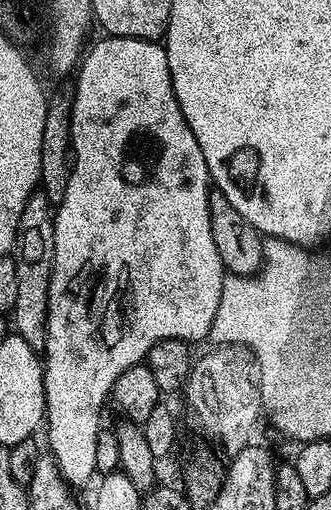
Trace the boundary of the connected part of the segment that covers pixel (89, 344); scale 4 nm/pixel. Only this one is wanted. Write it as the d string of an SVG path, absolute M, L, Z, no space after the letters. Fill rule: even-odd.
M103 35L94 45L85 49L76 69L78 81L72 84L74 101L70 115L70 147L72 163L68 190L57 204L53 213L55 230L55 256L48 286L46 344L42 381L46 391L46 414L44 433L50 443L49 455L54 457L60 474L71 489L79 490L96 476L96 438L102 424L102 407L108 404L108 397L114 391L114 383L124 370L143 363L156 343L164 339L178 339L187 342L205 341L212 330L212 318L216 318L216 306L220 306L220 290L224 279L224 269L216 242L212 242L212 222L210 221L210 193L212 181L210 171L204 162L200 142L188 126L184 114L174 97L172 78L168 70L168 54L161 43L127 36Z

